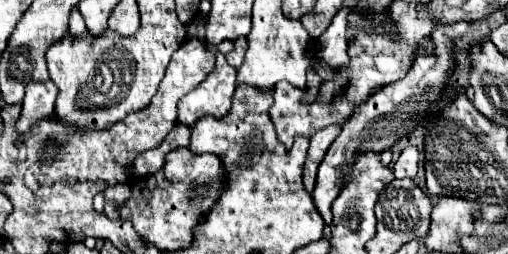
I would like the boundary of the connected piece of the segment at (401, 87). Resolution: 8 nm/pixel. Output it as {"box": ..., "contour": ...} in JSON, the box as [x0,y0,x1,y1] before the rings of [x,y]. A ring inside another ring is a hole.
{"box":[311,22,469,226],"contour":[[[455,22],[455,26],[453,24],[451,26],[435,24],[435,28],[431,30],[431,38],[435,42],[435,54],[417,58],[415,64],[411,66],[413,68],[411,74],[407,74],[405,78],[401,78],[397,82],[391,82],[389,86],[383,86],[377,94],[369,96],[365,102],[361,102],[359,106],[353,108],[353,114],[345,122],[341,136],[333,142],[325,160],[321,162],[319,174],[317,174],[317,184],[315,184],[315,190],[311,192],[313,204],[327,226],[331,224],[329,206],[331,206],[333,198],[337,198],[337,194],[341,192],[341,180],[345,178],[345,172],[349,172],[353,154],[357,150],[383,152],[385,148],[391,148],[397,140],[405,138],[421,122],[427,108],[441,98],[441,90],[445,90],[443,82],[453,74],[453,64],[455,64],[453,62],[453,46],[447,42],[447,38],[461,36],[463,32],[467,32],[467,28],[469,28],[467,22]]]}

